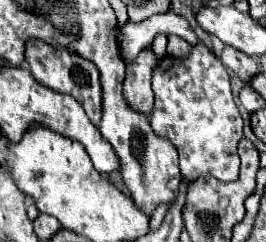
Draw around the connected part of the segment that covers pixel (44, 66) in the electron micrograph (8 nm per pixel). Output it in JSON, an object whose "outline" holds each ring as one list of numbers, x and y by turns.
{"outline":[[29,39,27,45,25,45,25,61,29,63,29,71,31,75,43,83,45,87,51,87,59,93,67,93,67,95,73,95,81,107,85,109,87,117,91,119,91,123,95,127,99,127,99,121,101,121,101,101,103,101,103,91,101,91,101,81,99,81,99,69,83,59,81,55,69,51,69,49,59,49,59,47,53,47,53,45,47,45,45,41,39,41,39,39]]}

